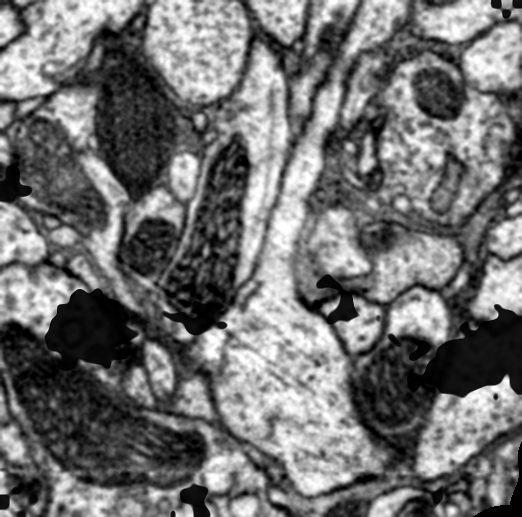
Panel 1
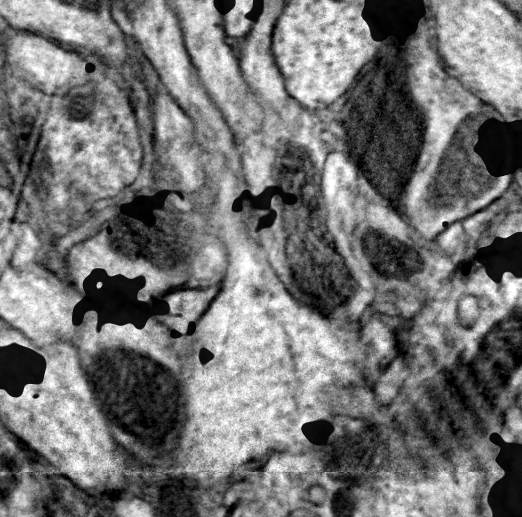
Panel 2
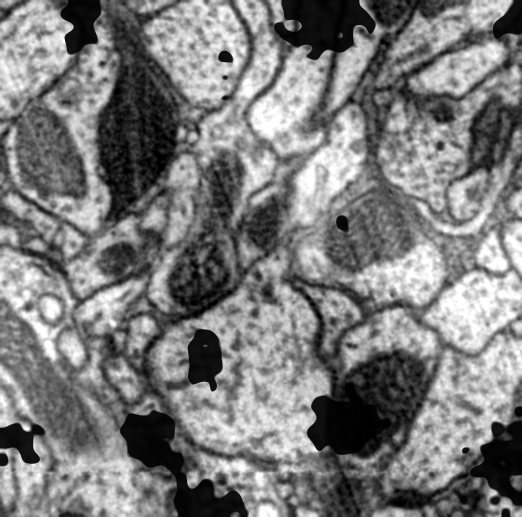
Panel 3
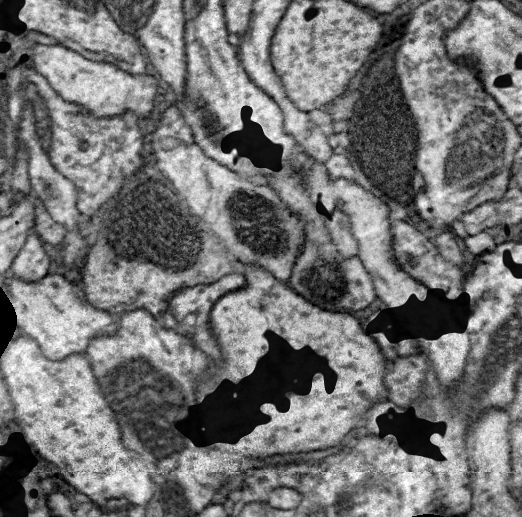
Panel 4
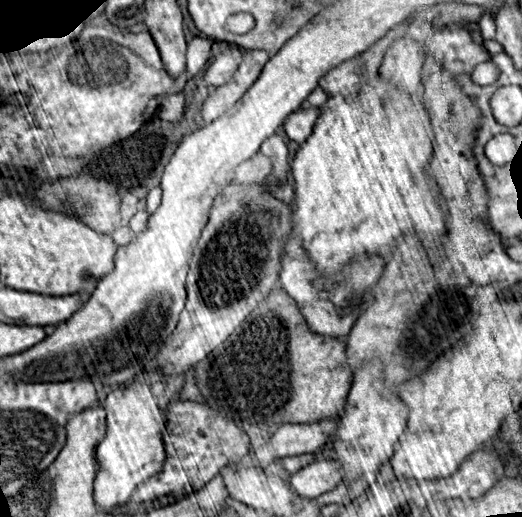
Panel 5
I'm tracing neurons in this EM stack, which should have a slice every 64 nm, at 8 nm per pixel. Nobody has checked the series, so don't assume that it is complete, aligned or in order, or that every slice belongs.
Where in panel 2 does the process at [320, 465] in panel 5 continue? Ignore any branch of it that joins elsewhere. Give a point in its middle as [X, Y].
[27, 250]

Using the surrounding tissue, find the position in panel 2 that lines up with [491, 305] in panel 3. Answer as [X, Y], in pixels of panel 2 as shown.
[30, 305]

